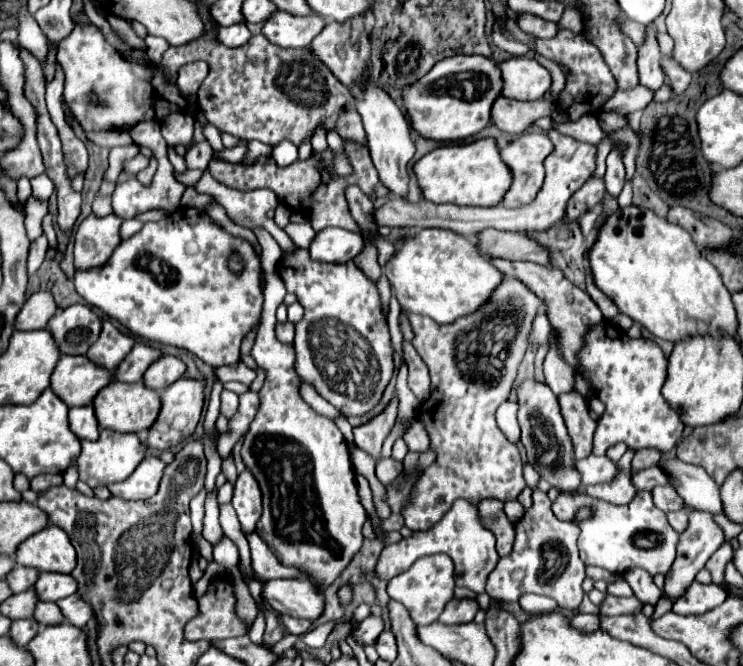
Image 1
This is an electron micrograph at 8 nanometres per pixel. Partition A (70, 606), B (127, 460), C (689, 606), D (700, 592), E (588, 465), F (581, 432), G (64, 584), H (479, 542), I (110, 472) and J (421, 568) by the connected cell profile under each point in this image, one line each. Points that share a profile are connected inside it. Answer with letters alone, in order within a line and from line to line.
A
B I
C D
E
F
G
H
J

